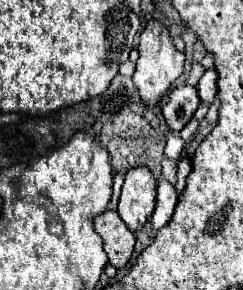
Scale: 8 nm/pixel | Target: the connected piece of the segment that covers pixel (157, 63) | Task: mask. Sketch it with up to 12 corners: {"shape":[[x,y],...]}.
{"shape":[[166,26],[142,30],[132,80],[148,106],[184,74]]}

